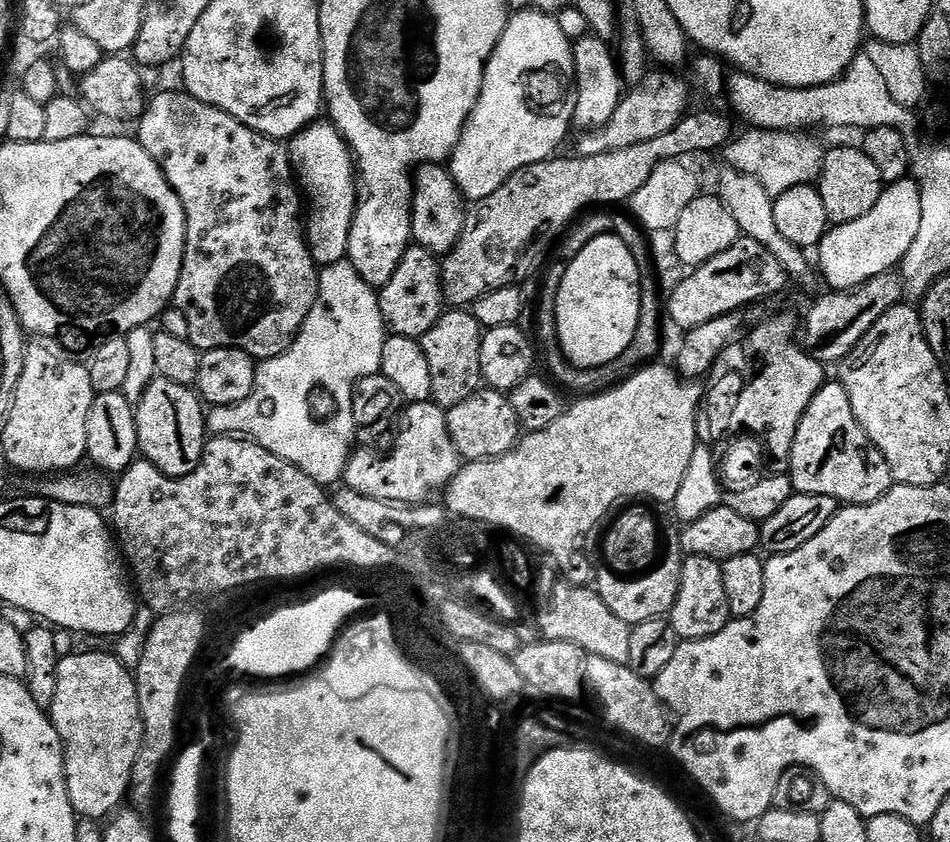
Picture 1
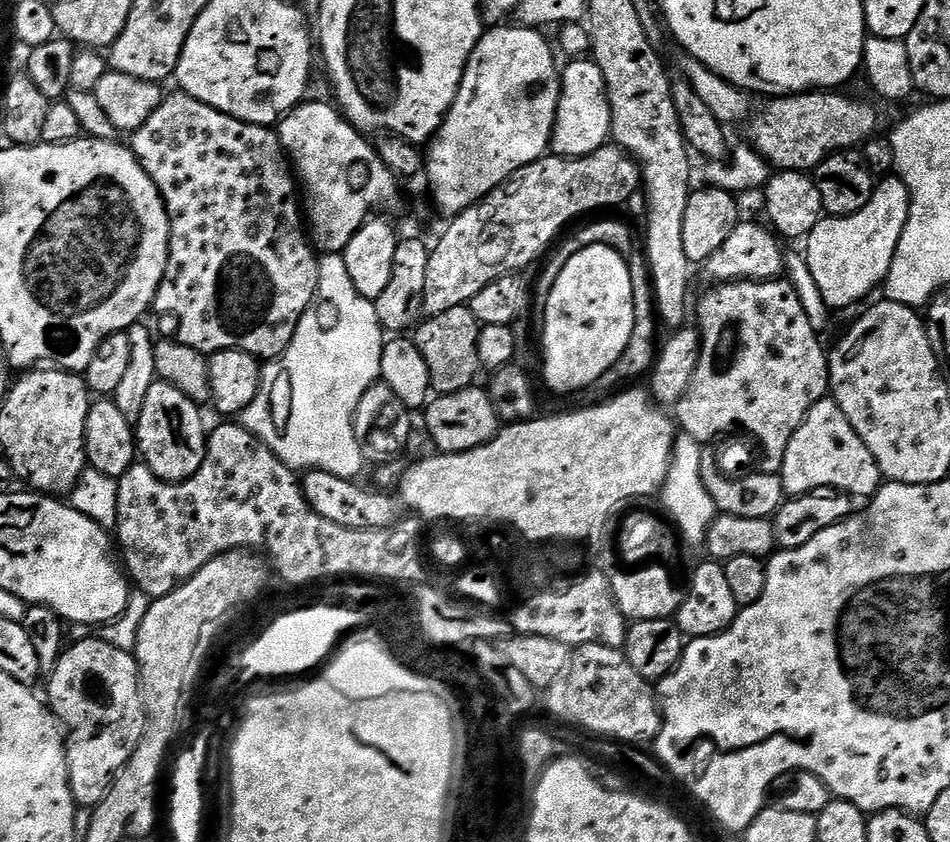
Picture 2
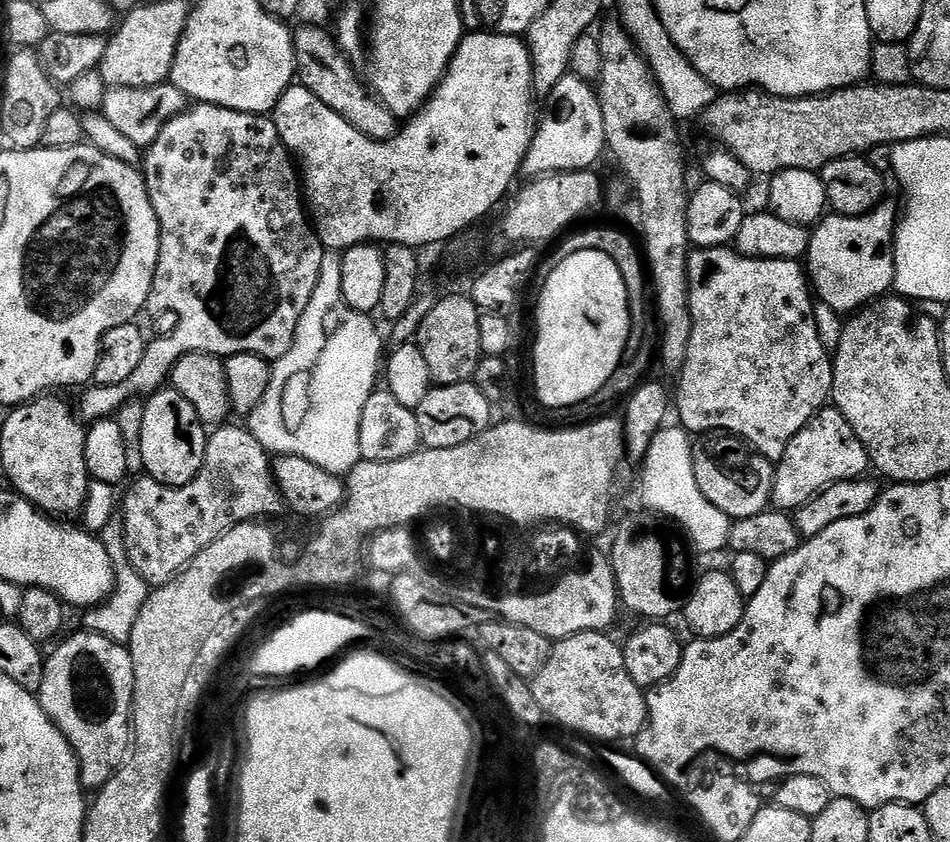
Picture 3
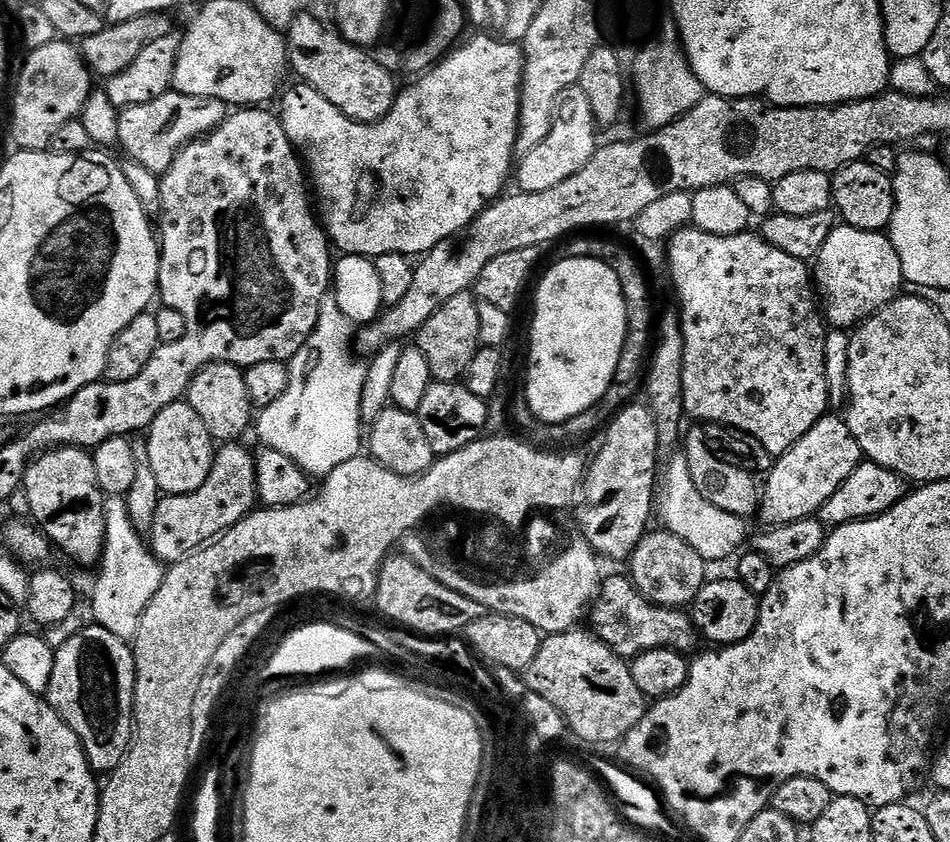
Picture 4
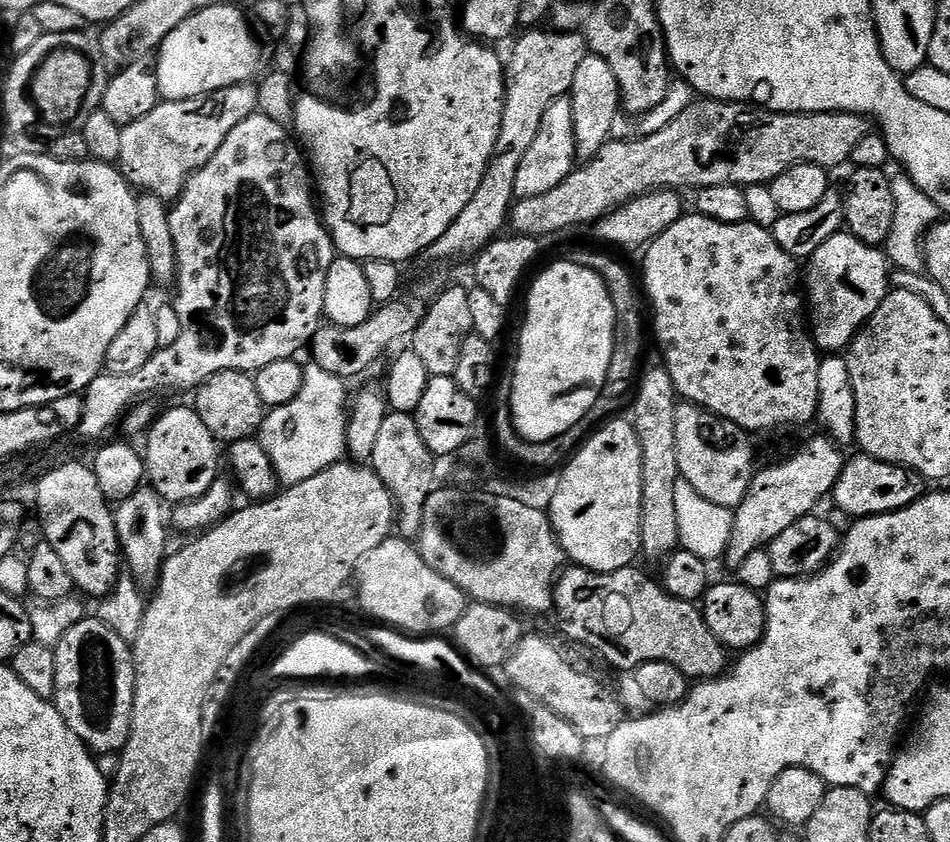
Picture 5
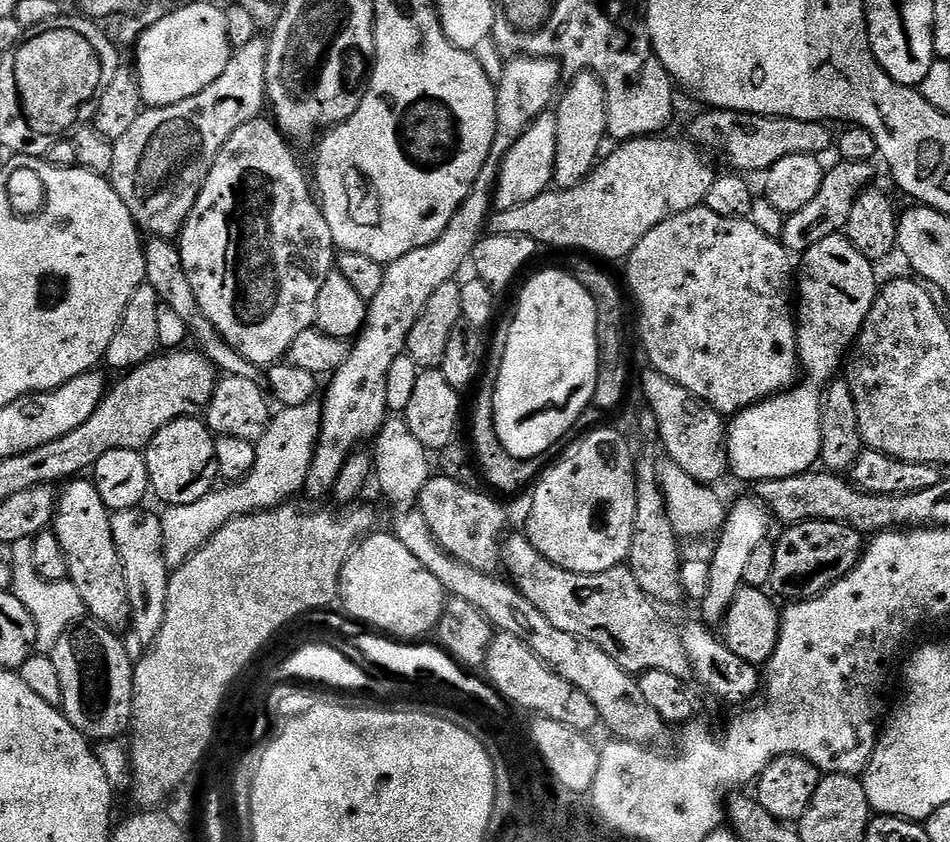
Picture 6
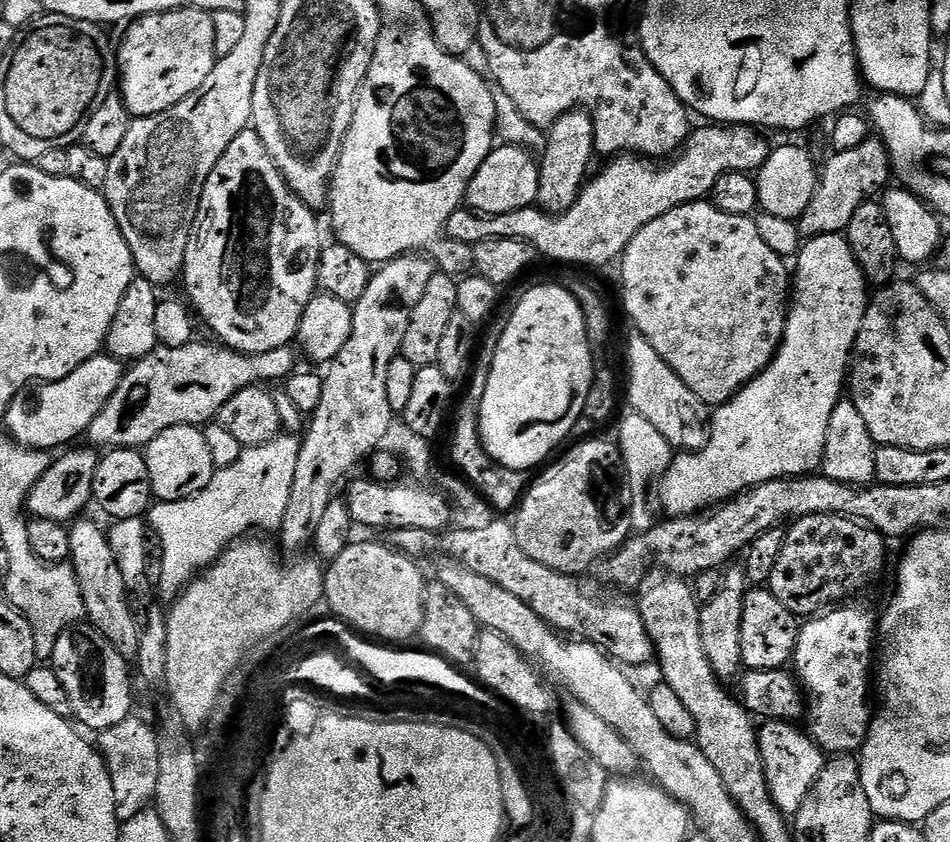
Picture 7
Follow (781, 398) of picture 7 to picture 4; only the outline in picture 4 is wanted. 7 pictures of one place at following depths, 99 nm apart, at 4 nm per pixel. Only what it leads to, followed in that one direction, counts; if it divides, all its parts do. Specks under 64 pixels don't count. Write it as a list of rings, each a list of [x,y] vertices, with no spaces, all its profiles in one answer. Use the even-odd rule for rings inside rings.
[[[833,227],[822,250],[814,257],[814,288],[827,323],[836,330],[855,329],[896,299],[900,284],[904,283],[902,262],[898,262],[898,254],[884,232]]]

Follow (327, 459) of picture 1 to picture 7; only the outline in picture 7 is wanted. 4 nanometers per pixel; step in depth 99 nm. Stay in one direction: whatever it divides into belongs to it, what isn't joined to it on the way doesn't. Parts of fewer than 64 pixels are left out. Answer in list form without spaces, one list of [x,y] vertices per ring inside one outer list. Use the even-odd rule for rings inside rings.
[[[287,434],[275,436],[270,442],[266,442],[262,446],[254,446],[253,448],[244,448],[241,451],[240,457],[232,466],[221,468],[212,474],[212,481],[206,486],[206,490],[202,490],[198,494],[194,494],[185,500],[178,502],[156,502],[153,503],[150,509],[150,528],[154,533],[155,539],[158,541],[158,559],[160,561],[160,582],[158,585],[159,591],[165,597],[175,598],[180,595],[182,589],[199,573],[201,570],[208,567],[209,564],[215,564],[220,559],[224,549],[229,544],[235,544],[237,540],[247,537],[251,528],[261,528],[264,532],[275,533],[282,526],[282,518],[286,518],[286,506],[290,503],[290,490],[294,487],[294,469],[298,466],[298,454],[300,453],[301,441],[296,440]]]

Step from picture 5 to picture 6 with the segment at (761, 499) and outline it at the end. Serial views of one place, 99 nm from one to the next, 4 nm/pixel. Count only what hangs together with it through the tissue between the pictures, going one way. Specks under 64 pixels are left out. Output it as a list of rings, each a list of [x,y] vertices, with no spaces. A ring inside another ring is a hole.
[[[749,498],[740,500],[736,505],[729,507],[723,528],[715,537],[716,549],[708,560],[710,566],[710,590],[704,600],[699,601],[699,619],[708,626],[720,626],[724,623],[724,616],[730,610],[734,602],[734,594],[738,594],[740,588],[745,587],[744,575],[746,565],[750,562],[750,554],[754,554],[756,547],[765,543],[768,537],[768,520],[770,513],[759,500]]]

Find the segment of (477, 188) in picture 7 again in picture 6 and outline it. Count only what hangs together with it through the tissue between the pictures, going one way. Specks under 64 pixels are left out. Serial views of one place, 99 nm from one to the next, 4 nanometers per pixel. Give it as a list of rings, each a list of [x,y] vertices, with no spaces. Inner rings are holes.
[[[552,110],[543,112],[540,117],[532,121],[532,125],[524,131],[522,138],[518,138],[518,142],[514,142],[514,146],[510,146],[510,150],[500,163],[500,172],[496,176],[494,185],[494,204],[497,209],[510,210],[510,206],[522,206],[522,202],[530,202],[530,198],[538,198],[543,192],[549,191],[552,184],[554,162],[556,161],[557,142],[558,122],[556,121],[556,113]]]

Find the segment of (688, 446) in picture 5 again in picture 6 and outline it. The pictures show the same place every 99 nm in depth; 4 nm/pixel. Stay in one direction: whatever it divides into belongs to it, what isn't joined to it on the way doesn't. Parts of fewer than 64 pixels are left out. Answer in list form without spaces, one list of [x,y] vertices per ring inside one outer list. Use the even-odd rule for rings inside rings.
[[[648,370],[644,376],[644,396],[649,400],[658,421],[658,432],[664,435],[664,448],[673,465],[687,479],[716,486],[729,471],[726,451],[726,420],[706,402],[680,388],[661,372]]]

